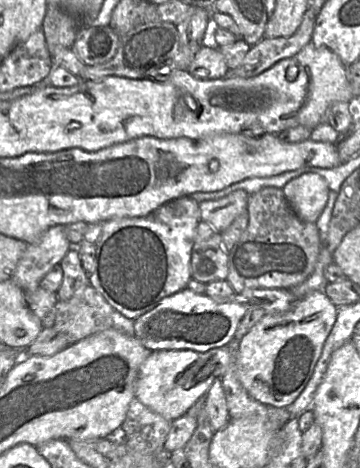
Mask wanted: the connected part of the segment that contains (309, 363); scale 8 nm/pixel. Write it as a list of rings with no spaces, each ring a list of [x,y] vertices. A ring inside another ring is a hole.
[[[313,290],[287,311],[265,313],[236,347],[237,376],[258,402],[288,408],[310,380],[337,317],[337,307],[324,291]]]

